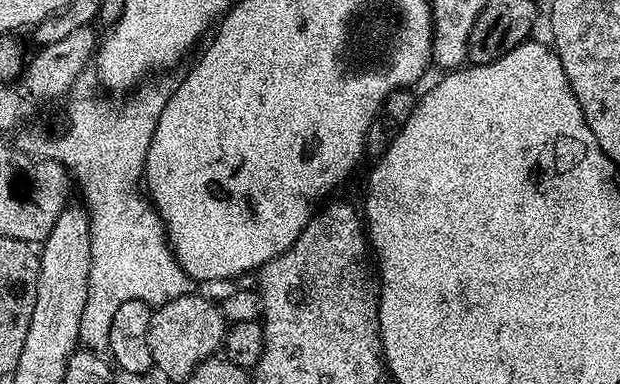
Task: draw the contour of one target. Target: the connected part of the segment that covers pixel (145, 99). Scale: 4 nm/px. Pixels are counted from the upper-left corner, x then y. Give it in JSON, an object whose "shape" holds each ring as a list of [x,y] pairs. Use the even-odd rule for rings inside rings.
{"shape":[[[156,80],[145,81],[131,95],[133,98],[121,106],[115,106],[112,102],[76,102],[68,110],[68,127],[60,135],[43,134],[42,131],[36,130],[33,134],[22,135],[18,142],[19,149],[25,154],[60,163],[61,166],[74,172],[75,181],[76,178],[80,181],[82,189],[96,190],[94,253],[88,281],[88,299],[86,308],[82,308],[80,325],[80,346],[93,352],[107,351],[114,312],[118,312],[118,307],[126,304],[126,300],[142,300],[155,308],[189,293],[194,286],[192,279],[188,278],[184,269],[176,263],[172,247],[168,245],[168,236],[164,232],[164,221],[156,213],[156,207],[151,201],[146,200],[142,193],[146,152],[150,152],[150,140],[154,140],[158,116],[162,116],[162,108],[166,108],[166,100],[170,100],[174,89],[171,81],[169,83],[152,81]]]}

